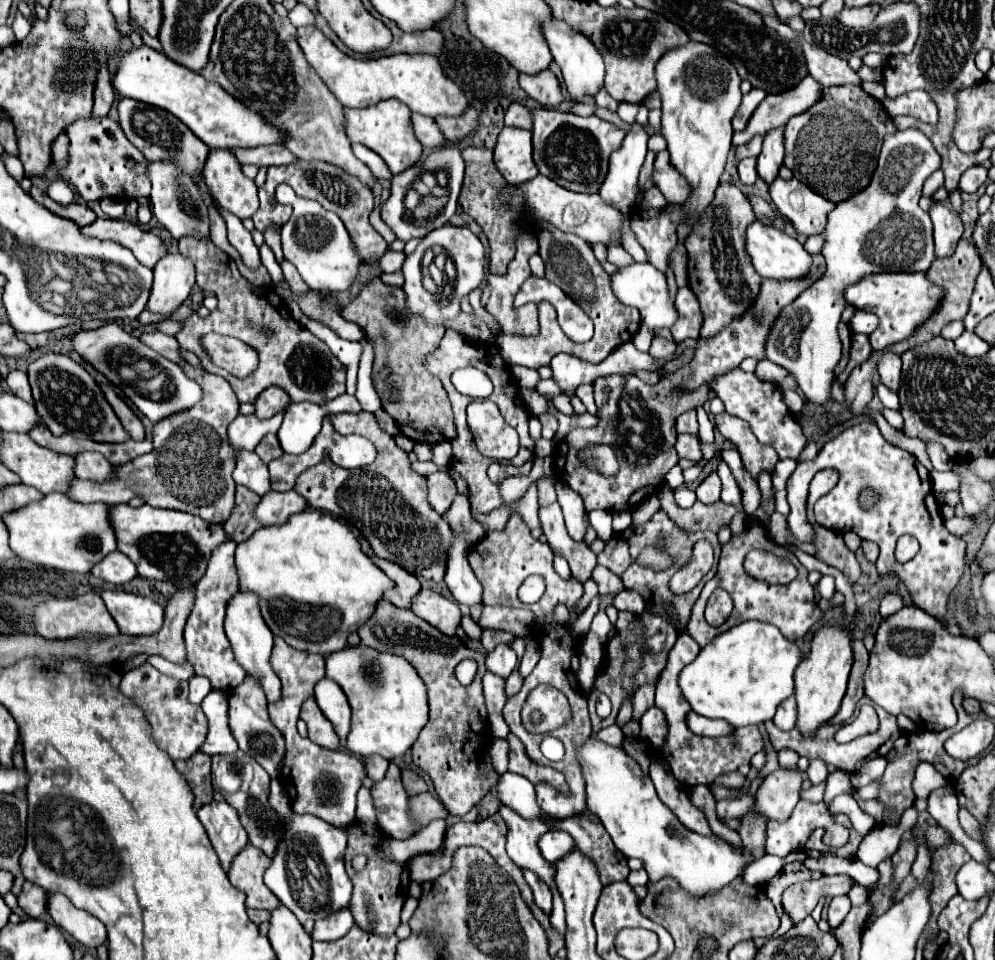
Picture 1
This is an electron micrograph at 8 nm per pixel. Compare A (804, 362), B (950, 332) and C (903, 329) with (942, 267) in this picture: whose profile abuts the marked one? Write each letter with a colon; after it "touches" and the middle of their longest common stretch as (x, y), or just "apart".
A: touches (931, 266)
B: touches (948, 323)
C: touches (924, 319)

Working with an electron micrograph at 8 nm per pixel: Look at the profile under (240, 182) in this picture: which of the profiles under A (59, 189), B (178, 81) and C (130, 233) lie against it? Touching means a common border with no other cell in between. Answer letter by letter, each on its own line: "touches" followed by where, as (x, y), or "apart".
A: apart
B: touches (222, 148)
C: apart

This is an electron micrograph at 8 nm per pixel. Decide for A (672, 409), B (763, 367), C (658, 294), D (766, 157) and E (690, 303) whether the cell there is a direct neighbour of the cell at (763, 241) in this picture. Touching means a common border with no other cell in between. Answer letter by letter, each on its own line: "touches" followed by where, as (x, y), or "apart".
A: touches (787, 279)
B: apart
C: apart
D: apart
E: apart

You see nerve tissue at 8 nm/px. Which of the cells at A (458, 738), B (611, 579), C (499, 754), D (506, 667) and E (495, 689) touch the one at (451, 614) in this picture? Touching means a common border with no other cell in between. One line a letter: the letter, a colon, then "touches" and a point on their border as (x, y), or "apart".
A: touches (430, 624)
B: apart
C: apart
D: apart
E: apart

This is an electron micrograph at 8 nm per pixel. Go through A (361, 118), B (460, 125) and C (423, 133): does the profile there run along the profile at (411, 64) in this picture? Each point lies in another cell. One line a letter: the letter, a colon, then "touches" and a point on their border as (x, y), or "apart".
A: touches (380, 101)
B: touches (450, 115)
C: touches (423, 114)

